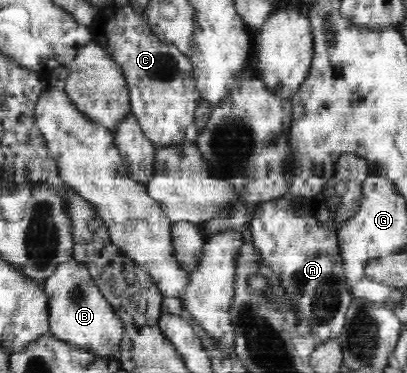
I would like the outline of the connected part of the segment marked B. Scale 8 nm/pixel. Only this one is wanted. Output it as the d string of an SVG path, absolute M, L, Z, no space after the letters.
M61 264L55 270L55 276L51 275L51 280L47 280L44 293L48 300L50 335L99 356L119 354L123 321L81 264Z

